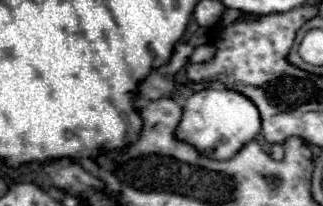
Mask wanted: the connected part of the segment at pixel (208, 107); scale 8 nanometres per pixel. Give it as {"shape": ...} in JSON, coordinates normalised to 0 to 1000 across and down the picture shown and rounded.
{"shape":[[[669,417],[632,427],[607,447],[594,476],[582,476],[551,641],[563,641],[563,660],[576,660],[576,680],[588,680],[588,699],[601,699],[601,718],[619,728],[619,748],[700,777],[724,757],[724,738],[737,738],[749,699],[786,680],[805,621],[811,621],[805,544],[774,476],[731,437]]]}

